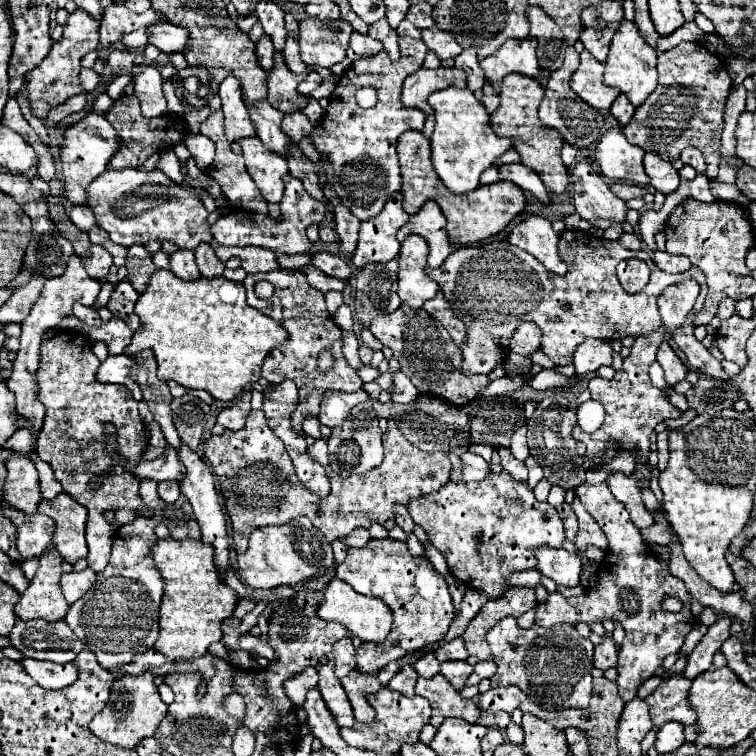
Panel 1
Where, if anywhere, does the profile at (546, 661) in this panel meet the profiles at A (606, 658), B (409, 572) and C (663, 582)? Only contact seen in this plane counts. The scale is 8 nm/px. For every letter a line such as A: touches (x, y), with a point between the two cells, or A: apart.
A: touches (593, 656)
B: apart
C: touches (554, 625)

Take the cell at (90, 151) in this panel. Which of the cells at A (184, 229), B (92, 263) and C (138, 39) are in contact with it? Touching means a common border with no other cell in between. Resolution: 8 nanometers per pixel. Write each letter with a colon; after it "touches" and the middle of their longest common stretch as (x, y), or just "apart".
A: touches (91, 183)
B: apart
C: apart

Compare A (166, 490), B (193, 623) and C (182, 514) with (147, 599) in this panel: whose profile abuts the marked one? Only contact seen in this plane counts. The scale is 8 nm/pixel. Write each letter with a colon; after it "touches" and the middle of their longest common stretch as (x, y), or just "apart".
A: touches (159, 495)
B: touches (164, 589)
C: touches (162, 512)

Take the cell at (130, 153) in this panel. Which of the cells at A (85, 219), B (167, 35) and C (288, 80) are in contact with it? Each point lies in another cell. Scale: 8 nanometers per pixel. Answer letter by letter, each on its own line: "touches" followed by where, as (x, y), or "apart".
A: apart
B: apart
C: apart

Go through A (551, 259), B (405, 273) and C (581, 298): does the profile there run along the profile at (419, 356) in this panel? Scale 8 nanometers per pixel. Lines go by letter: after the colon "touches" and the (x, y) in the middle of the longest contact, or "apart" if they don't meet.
A: apart
B: touches (410, 306)
C: touches (464, 372)

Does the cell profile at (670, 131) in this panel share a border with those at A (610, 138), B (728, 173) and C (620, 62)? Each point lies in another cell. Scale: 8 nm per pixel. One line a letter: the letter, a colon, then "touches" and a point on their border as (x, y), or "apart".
A: touches (632, 143)
B: touches (717, 169)
C: touches (657, 69)

